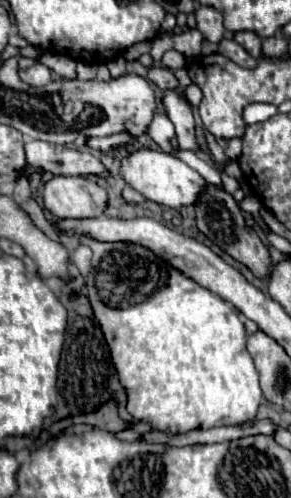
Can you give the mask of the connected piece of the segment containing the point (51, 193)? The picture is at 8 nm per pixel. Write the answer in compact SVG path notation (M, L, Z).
M55 176L45 182L43 204L55 218L99 218L105 210L107 194L93 178Z

